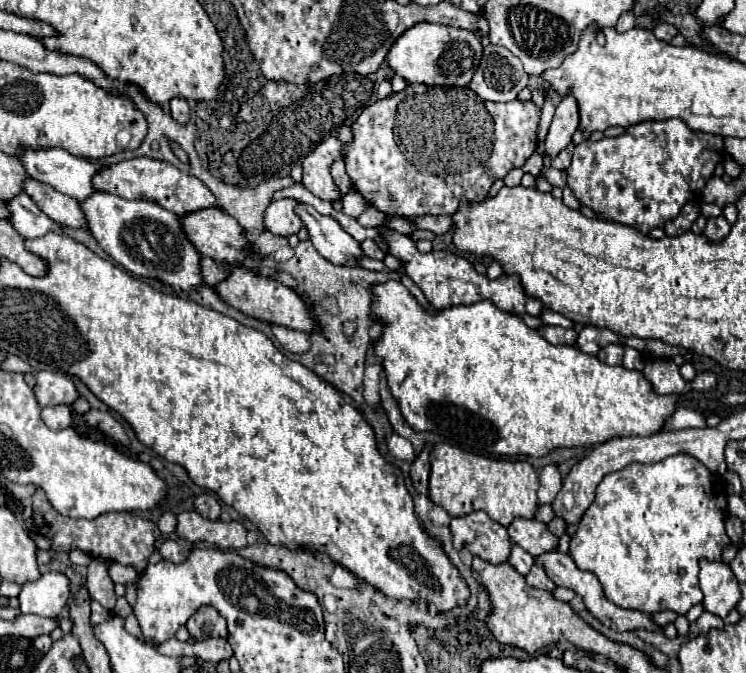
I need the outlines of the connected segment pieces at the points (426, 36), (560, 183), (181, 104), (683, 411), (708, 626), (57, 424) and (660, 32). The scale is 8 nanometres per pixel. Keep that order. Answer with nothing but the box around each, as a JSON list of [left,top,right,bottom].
[[386,22,482,86],[544,168,566,188],[170,98,190,124],[664,408,706,430],[690,612,724,636],[42,406,72,430],[652,24,678,42]]

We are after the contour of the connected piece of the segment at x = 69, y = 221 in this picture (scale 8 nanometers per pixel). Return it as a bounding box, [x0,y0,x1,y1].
[22,178,86,228]

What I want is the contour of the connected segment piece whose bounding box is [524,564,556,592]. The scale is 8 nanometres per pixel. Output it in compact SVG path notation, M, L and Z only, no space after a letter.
M534 564L534 566L532 566L532 570L530 570L524 578L526 578L526 584L528 584L528 586L540 588L540 590L548 590L548 592L552 592L552 590L556 588L556 584L546 576L544 568L542 568L542 566L538 566L538 564Z

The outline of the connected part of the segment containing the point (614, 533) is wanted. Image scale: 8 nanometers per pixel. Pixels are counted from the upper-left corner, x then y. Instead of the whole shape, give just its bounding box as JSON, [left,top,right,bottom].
[570,456,730,614]

